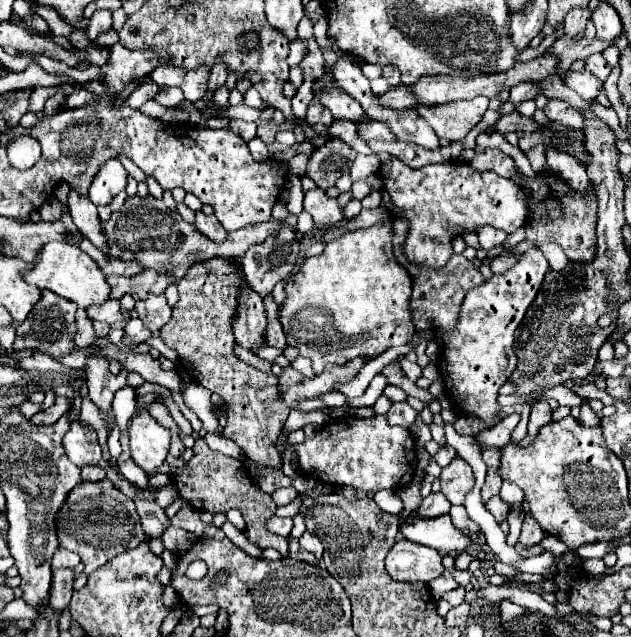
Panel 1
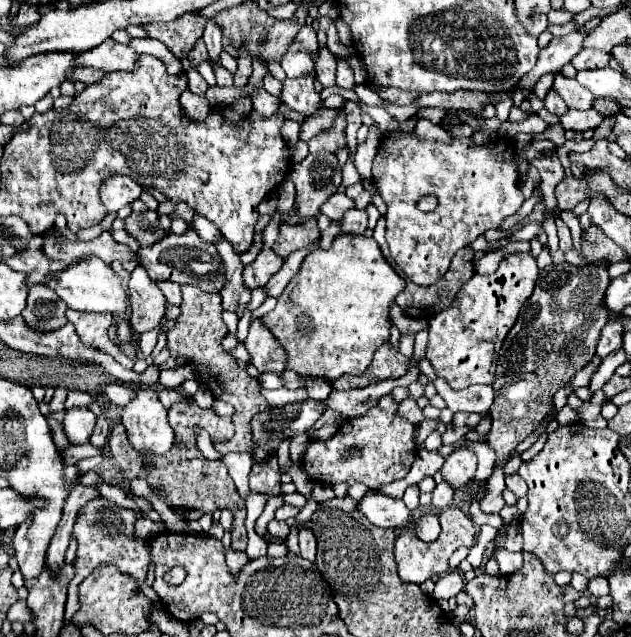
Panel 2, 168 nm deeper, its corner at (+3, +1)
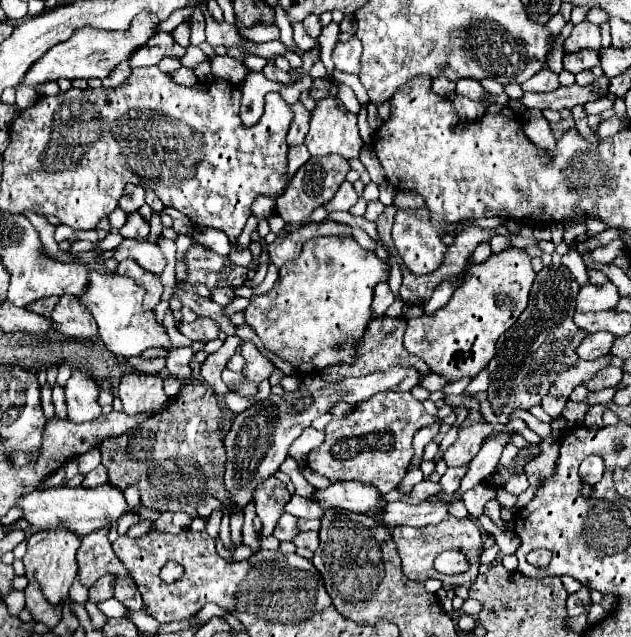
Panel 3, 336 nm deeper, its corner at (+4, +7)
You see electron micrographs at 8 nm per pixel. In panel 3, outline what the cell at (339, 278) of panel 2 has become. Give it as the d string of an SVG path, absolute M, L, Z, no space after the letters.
M313 238L303 244L301 254L295 260L281 266L279 280L267 294L251 298L251 304L243 310L245 324L255 330L267 350L289 362L299 374L319 372L339 362L351 362L355 360L355 344L359 344L367 324L371 322L373 288L387 278L389 264L379 260L375 252L363 250L353 238Z

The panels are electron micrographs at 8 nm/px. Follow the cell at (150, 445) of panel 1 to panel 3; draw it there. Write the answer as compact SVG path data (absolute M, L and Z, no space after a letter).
M129 372L121 376L119 398L125 414L141 414L161 408L169 398L163 392L163 378L155 374Z

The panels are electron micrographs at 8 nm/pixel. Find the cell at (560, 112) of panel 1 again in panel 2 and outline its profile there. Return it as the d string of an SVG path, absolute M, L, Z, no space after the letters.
M550 90L548 96L544 98L544 106L546 106L548 112L552 112L552 114L556 114L556 116L562 116L562 114L568 110L568 106L566 106L564 100L560 98L560 94L556 94L554 90Z

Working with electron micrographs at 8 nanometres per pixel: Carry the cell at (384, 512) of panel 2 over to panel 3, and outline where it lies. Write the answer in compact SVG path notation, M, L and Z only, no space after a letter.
M333 482L323 490L315 490L313 500L321 504L321 508L341 508L357 514L375 512L375 504L379 502L379 492L369 484L355 482Z

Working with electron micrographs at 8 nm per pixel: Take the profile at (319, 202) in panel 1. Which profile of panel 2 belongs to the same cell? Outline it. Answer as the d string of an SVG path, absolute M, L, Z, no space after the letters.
M332 194L326 202L324 202L324 206L320 208L320 214L326 214L332 222L336 222L336 220L340 220L342 216L344 216L344 212L346 210L350 210L350 208L354 208L354 200L350 200L346 194Z

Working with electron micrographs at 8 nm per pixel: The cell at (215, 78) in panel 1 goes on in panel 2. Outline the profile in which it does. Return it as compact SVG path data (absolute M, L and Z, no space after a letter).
M212 22L206 26L206 32L204 32L204 44L208 48L208 56L212 62L220 64L220 54L224 52L224 46L222 46L222 34L220 34L220 28L214 26Z

